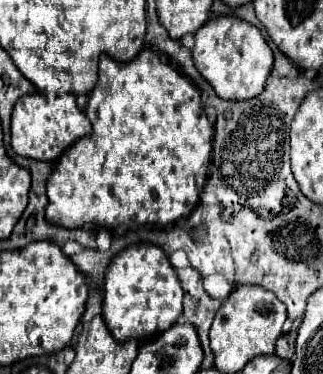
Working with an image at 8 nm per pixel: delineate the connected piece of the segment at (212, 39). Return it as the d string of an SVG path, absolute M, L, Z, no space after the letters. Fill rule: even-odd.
M220 16L208 20L196 32L192 56L198 72L206 76L216 94L226 100L248 100L258 96L272 70L272 50L262 32L250 22L236 16Z

